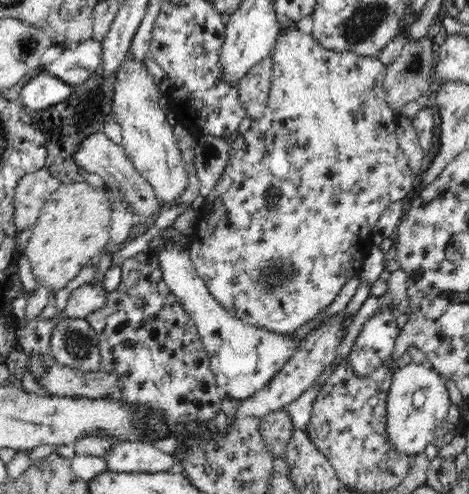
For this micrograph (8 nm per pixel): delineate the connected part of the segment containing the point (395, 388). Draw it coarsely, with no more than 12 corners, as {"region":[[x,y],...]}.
{"region":[[425,363],[396,371],[388,441],[416,456],[434,442],[450,393]]}

